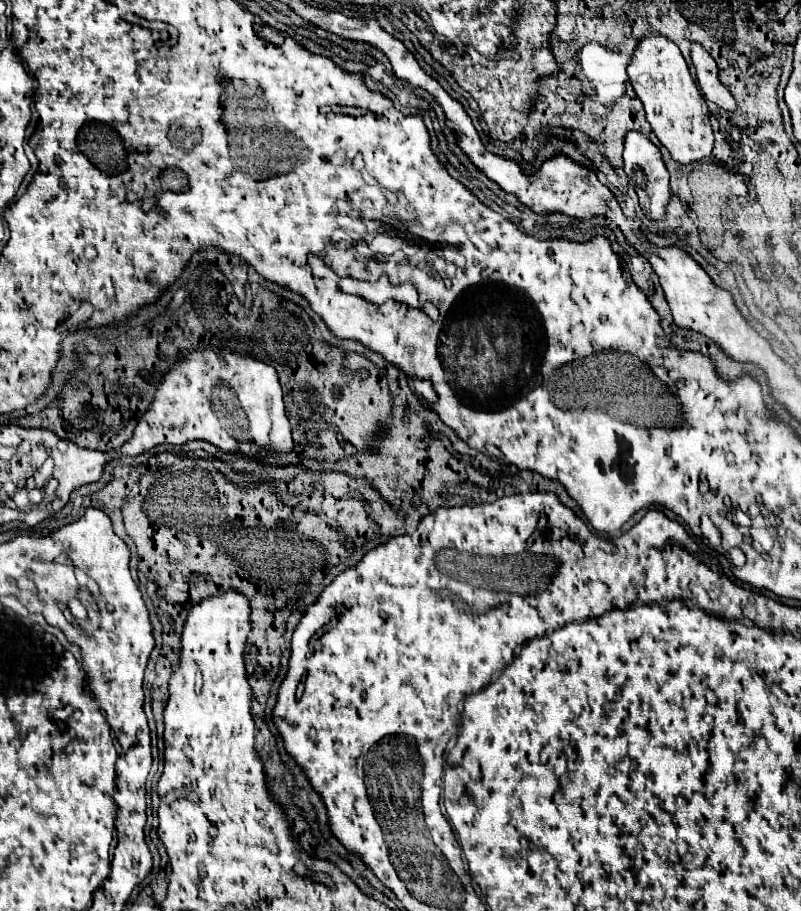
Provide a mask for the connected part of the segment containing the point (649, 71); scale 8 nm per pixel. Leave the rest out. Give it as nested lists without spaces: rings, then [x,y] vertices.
[[[649,29],[627,63],[627,75],[635,87],[637,97],[645,105],[647,121],[651,123],[653,133],[677,163],[691,165],[711,155],[713,129],[709,123],[705,97],[693,81],[679,47],[671,45],[669,37]]]

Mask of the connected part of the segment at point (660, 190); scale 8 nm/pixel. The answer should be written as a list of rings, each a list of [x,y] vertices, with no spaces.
[[[627,131],[623,159],[625,159],[625,173],[629,177],[629,183],[635,187],[635,191],[639,195],[639,203],[641,203],[641,209],[645,211],[645,215],[649,219],[663,219],[665,205],[671,197],[671,189],[669,189],[669,173],[661,159],[659,147],[653,145],[649,141],[649,137],[645,137],[643,133]]]

